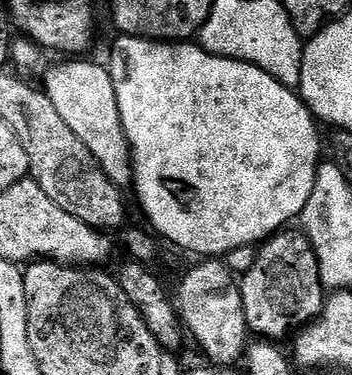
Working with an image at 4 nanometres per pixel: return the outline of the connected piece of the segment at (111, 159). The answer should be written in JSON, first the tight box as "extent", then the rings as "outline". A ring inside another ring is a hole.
{"extent":[43,59,132,188],"outline":[[[83,59],[66,61],[69,62],[57,65],[46,73],[43,91],[55,105],[55,111],[91,151],[109,181],[118,188],[126,188],[132,182],[129,142],[122,129],[122,116],[119,115],[118,100],[115,99],[108,68]]]}

